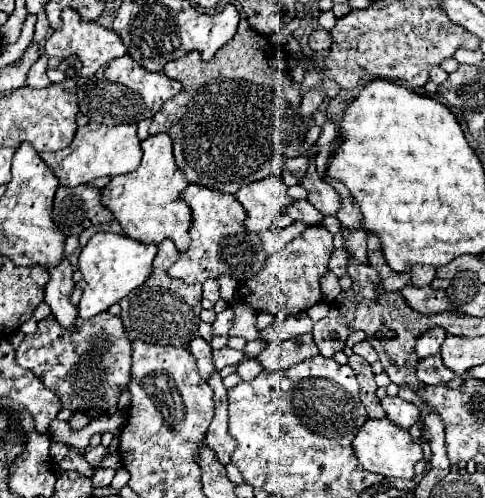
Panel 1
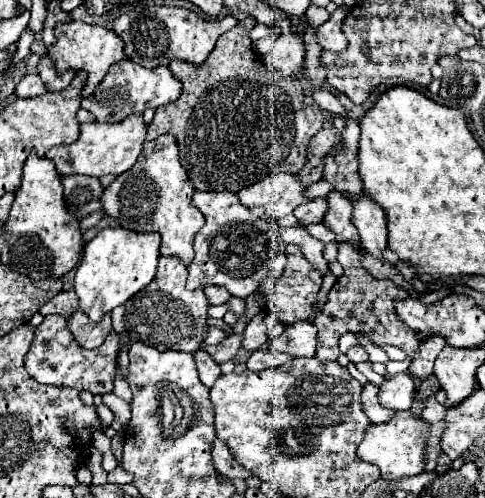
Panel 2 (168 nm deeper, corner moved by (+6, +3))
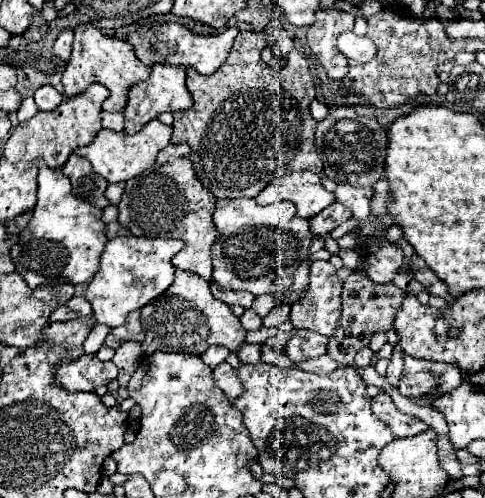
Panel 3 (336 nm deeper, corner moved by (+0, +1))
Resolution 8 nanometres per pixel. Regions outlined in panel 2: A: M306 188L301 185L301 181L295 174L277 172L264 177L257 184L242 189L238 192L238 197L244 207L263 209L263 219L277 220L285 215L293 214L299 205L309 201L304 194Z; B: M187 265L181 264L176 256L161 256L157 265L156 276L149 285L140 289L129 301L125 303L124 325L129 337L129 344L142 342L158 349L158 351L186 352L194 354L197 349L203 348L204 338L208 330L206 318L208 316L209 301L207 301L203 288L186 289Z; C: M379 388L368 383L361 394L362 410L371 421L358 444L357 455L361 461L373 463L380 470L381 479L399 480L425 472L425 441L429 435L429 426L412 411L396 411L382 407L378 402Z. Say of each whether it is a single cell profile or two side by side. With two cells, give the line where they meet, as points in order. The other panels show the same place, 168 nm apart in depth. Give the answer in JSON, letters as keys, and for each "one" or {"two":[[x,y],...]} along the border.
{"A":"one","B":"one","C":{"two":[[395,412],[384,422],[371,423]]}}

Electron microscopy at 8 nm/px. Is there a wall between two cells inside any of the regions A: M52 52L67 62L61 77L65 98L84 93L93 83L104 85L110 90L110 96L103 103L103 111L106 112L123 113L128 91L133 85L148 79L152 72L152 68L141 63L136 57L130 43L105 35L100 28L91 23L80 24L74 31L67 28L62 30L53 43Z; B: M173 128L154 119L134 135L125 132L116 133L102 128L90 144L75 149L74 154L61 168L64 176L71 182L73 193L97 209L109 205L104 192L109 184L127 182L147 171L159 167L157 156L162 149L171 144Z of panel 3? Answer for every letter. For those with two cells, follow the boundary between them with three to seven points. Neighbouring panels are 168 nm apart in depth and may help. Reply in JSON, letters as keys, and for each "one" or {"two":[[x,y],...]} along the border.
{"A":{"two":[[73,31],[74,38],[67,62]]},"B":{"two":[[74,154],[85,158],[92,169],[109,183]]}}

